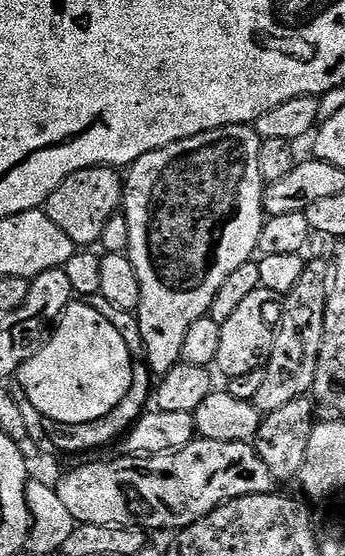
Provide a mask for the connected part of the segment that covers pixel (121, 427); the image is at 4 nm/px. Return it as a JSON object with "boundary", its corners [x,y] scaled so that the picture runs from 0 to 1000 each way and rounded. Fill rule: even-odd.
{"boundary":[[[287,531],[252,534],[249,543],[264,554],[284,558],[284,565],[296,565],[296,572],[307,572],[307,579],[319,579],[342,594],[342,601],[354,601],[383,646],[383,685],[377,687],[377,701],[365,701],[365,716],[354,716],[354,723],[342,723],[342,730],[330,730],[330,737],[319,737],[319,745],[307,745],[293,755],[238,759],[235,763],[168,763],[148,772],[162,813],[174,817],[188,813],[197,820],[220,820],[229,813],[278,813],[287,806],[330,797],[345,784],[348,790],[368,786],[383,768],[417,746],[446,712],[446,678],[441,660],[432,658],[423,644],[423,615],[412,615],[403,574],[386,563],[357,561],[319,550],[319,543],[307,543],[307,536]]]}

